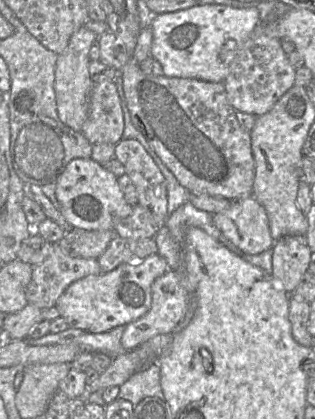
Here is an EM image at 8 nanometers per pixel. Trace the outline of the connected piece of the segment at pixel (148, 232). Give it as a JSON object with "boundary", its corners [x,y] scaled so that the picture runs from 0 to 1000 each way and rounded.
{"boundary":[[[425,489],[416,511],[371,523],[362,537],[368,561],[410,570],[489,568],[505,547],[489,513],[444,489]]]}

